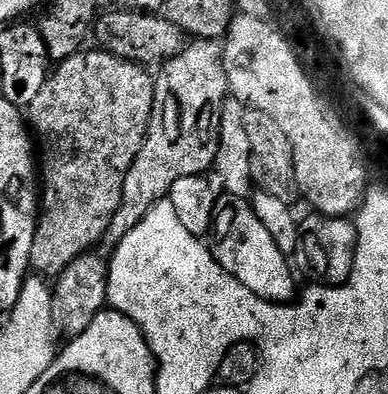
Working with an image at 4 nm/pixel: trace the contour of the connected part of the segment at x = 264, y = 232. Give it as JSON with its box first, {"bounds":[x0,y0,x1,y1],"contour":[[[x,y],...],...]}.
{"bounds":[210,194,296,303],"contour":[[[220,194],[215,200],[215,219],[211,223],[211,231],[215,235],[215,243],[210,244],[210,249],[215,260],[230,275],[237,277],[237,281],[241,281],[245,289],[257,293],[257,297],[268,299],[270,303],[289,303],[296,298],[296,272],[288,256],[283,255],[281,249],[277,249],[277,241],[269,237],[269,229],[261,225],[261,217],[257,217],[247,199]]]}

